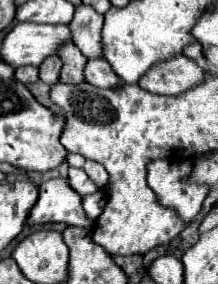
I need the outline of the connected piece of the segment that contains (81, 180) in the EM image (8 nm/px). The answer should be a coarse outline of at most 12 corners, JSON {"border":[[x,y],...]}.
{"border":[[70,167],[70,187],[80,195],[96,193],[98,187],[82,169]]}

